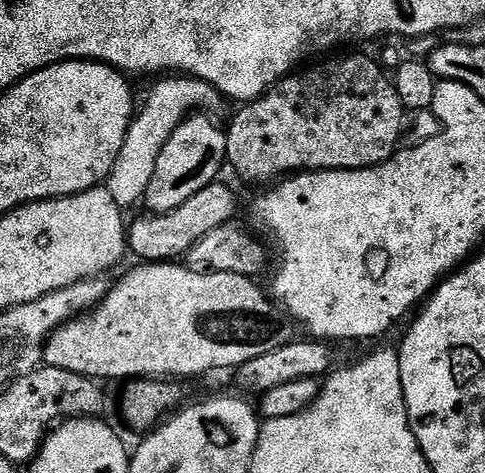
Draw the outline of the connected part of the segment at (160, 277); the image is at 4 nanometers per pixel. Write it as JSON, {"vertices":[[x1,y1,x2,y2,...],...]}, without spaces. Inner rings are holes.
{"vertices":[[141,262,133,271,128,271,117,283,113,282,108,288,107,295,99,304,87,313,81,313,75,319,69,319,53,335,48,336,44,344,44,363,50,367,66,369,79,375,85,375,97,381,109,381,108,379,120,379,119,381,131,381,137,377,184,377,180,375,204,375,215,367,232,367,238,369,246,361,254,357,262,357,262,353,270,353,282,345,293,342,294,335,288,328,289,320,285,312,270,298,269,292,259,287,255,278,238,273,214,273,213,271,194,271,187,266,178,266,175,262]]}

